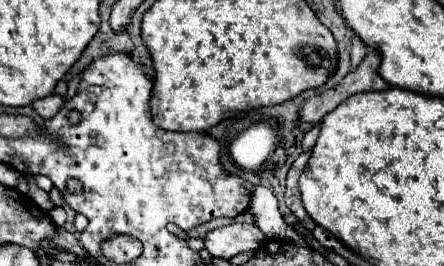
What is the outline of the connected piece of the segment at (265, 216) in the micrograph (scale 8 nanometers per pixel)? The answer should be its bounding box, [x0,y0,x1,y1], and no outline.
[248,186,308,246]

